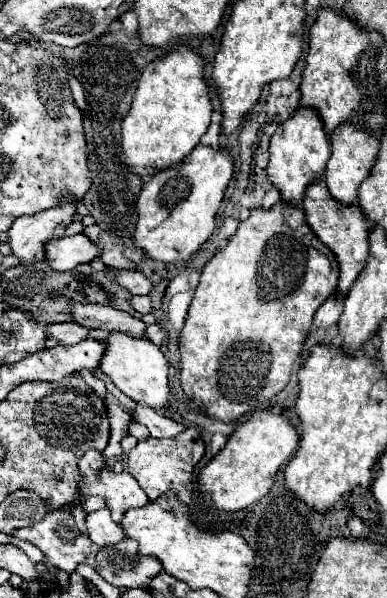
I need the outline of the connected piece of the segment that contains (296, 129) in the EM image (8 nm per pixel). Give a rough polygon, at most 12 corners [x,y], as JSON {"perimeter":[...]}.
{"perimeter":[[300,107],[270,141],[268,181],[300,205],[322,179],[330,141]]}

